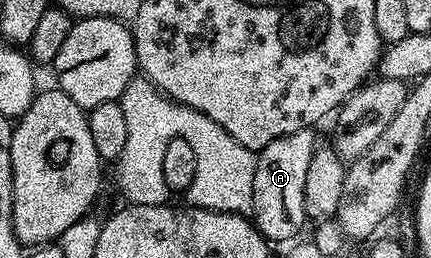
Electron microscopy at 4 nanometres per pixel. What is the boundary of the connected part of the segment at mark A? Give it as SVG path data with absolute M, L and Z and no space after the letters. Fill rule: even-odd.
M309 128L284 138L268 142L256 156L256 174L252 174L252 223L267 241L293 241L308 217L304 210L304 178L308 174L308 162L312 158L316 141Z

